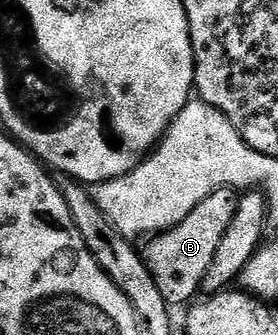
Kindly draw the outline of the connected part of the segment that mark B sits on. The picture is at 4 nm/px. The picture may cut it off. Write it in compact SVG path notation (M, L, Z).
M233 189L211 193L199 201L199 205L195 205L195 209L191 209L183 221L172 224L169 230L152 236L146 242L149 244L143 247L143 258L166 303L188 304L198 298L203 277L215 258L215 251L219 249L223 235L227 233L227 227L231 225L231 217L235 217L238 198L238 192Z

